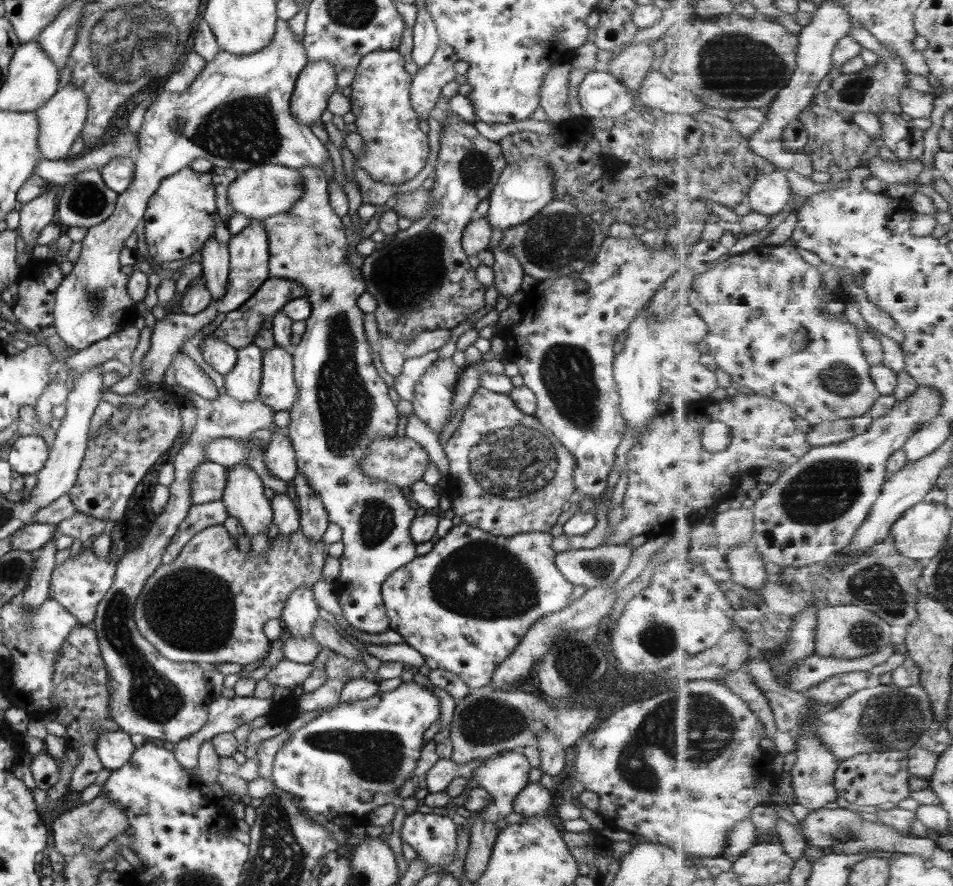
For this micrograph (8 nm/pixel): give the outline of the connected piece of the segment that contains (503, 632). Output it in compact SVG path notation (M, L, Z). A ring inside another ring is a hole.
M462 521L458 525L453 525L443 537L439 537L435 544L432 544L432 548L428 553L412 558L411 562L394 570L382 582L380 596L387 614L388 630L399 634L404 639L406 646L419 652L429 670L445 669L457 675L469 689L489 685L497 667L501 665L501 662L507 656L511 655L527 633L527 630L542 616L558 612L572 602L571 591L574 586L559 574L559 571L553 564L555 552L549 548L552 538L548 532L527 532L507 537L493 536L492 534L473 528Z

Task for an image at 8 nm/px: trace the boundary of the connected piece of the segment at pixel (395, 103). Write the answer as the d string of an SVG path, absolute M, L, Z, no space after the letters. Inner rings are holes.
M377 50L364 54L355 65L355 73L350 84L351 93L347 97L349 112L355 116L355 133L363 139L363 154L356 158L357 167L369 173L369 179L385 185L398 186L412 180L421 172L429 156L427 134L417 128L418 118L411 110L410 84L412 76L403 69L402 56L396 50Z

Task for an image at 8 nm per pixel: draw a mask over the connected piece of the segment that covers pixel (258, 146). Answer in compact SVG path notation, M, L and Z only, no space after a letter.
M277 19L271 40L256 53L240 55L231 54L225 52L223 49L219 49L217 54L214 54L214 57L203 65L203 68L197 73L197 76L195 76L183 92L172 93L161 90L155 95L155 99L148 106L147 111L145 111L145 115L143 115L143 123L141 124L141 128L139 128L139 132L137 132L137 154L132 158L134 174L133 179L131 180L131 185L127 188L127 190L118 195L117 202L115 202L114 209L110 212L110 215L107 216L103 222L90 226L87 229L83 240L80 241L81 250L77 261L73 264L71 272L63 277L60 285L56 288L54 307L52 310L53 326L55 327L57 336L68 346L68 348L76 348L77 350L87 348L87 346L91 346L93 342L103 340L103 338L107 338L110 334L119 332L119 330L123 330L123 328L133 325L133 322L135 322L135 316L137 314L135 312L134 302L127 294L125 285L127 282L127 276L120 272L118 256L120 250L125 247L125 239L131 234L131 232L133 232L133 228L137 226L137 222L143 218L143 215L145 214L144 210L147 208L149 198L151 198L151 196L157 191L157 188L163 179L172 176L177 173L178 170L187 167L191 161L197 158L205 159L207 162L211 163L211 165L217 166L218 168L231 168L235 170L235 173L237 174L241 174L244 170L251 169L253 166L275 164L291 170L303 168L303 166L315 166L315 168L321 169L326 161L329 160L331 162L324 144L321 143L313 133L311 133L310 126L303 126L301 122L297 122L297 120L293 118L293 115L291 115L291 112L289 112L290 96L294 89L295 79L299 72L301 72L303 66L305 66L305 63L308 61L302 41L298 41L292 34L293 31L291 31L288 27L288 22Z

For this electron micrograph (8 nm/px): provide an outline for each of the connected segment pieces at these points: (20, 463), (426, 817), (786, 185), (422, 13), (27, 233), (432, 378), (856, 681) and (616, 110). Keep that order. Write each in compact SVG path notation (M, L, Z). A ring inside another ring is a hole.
M38 435L18 437L8 448L10 469L17 474L33 474L41 470L48 457L45 441Z
M434 813L408 814L400 829L400 838L411 846L428 866L451 866L455 853L455 825L444 815Z
M777 169L757 176L748 196L753 211L769 217L783 212L789 200L793 201L793 190L786 173Z
M417 7L412 27L412 49L410 56L418 68L425 66L432 59L439 44L436 28L425 7Z
M47 190L20 208L18 231L25 246L33 248L38 232L56 218L55 198L55 190Z
M450 356L435 359L428 366L419 380L413 386L412 413L425 423L434 433L439 435L449 421L451 402L453 402L453 393L456 384L463 369L455 366Z
M869 671L845 672L814 684L807 695L821 703L836 703L871 685Z
M604 69L589 71L576 89L577 102L589 120L602 116L615 120L632 108L633 93L627 92L618 79Z

